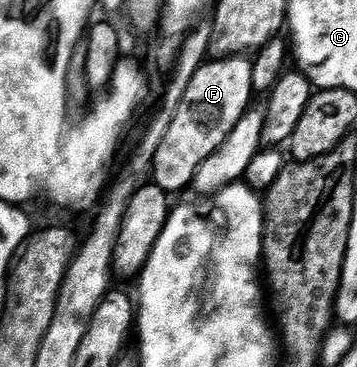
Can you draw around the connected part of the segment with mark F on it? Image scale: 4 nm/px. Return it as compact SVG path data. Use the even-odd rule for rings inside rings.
M245 55L209 59L199 67L195 79L191 79L187 95L183 95L183 103L171 121L162 146L155 153L152 184L170 195L192 186L201 164L211 159L219 147L223 147L235 123L239 123L239 119L250 109L252 101L249 100L255 97L251 83L252 70L253 62Z

